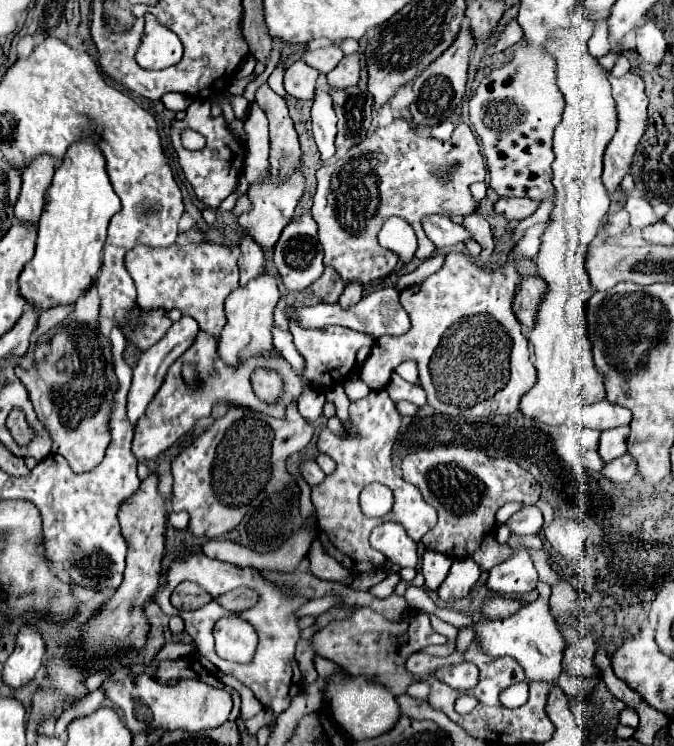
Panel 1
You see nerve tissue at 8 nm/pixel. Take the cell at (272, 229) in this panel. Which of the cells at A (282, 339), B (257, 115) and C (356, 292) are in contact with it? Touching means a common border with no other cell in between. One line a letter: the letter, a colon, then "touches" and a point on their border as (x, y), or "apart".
A: apart
B: touches (260, 178)
C: apart

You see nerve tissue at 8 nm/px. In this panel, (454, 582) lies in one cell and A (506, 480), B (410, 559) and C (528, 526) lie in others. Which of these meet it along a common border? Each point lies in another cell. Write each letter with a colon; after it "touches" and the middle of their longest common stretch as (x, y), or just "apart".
A: touches (471, 559)
B: apart
C: apart

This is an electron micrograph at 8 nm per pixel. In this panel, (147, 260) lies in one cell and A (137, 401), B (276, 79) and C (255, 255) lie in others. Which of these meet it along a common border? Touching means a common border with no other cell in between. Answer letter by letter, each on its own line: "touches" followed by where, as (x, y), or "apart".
A: touches (193, 319)
B: apart
C: touches (237, 265)

